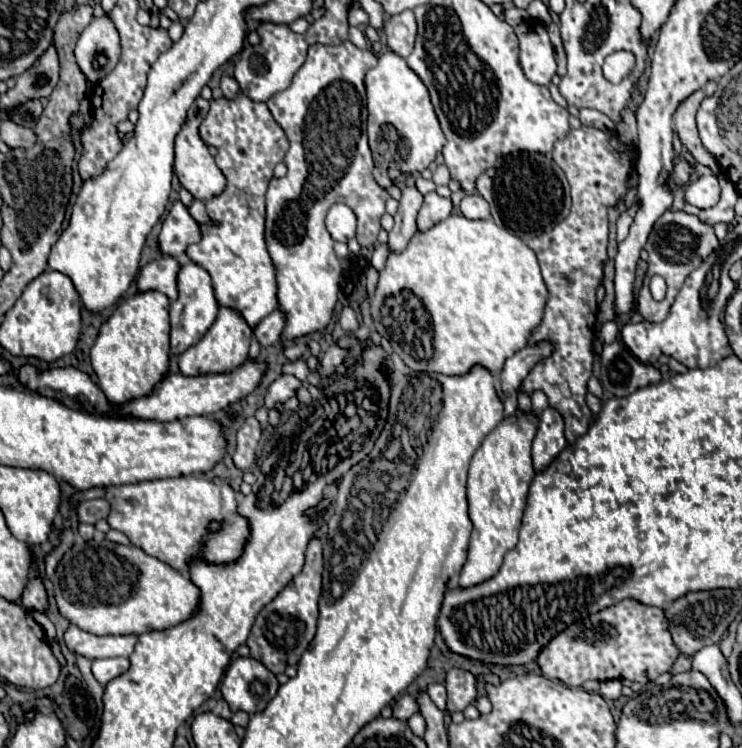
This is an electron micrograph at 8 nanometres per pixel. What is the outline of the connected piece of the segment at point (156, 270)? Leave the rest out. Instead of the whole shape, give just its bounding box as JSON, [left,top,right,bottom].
[138,256,180,300]

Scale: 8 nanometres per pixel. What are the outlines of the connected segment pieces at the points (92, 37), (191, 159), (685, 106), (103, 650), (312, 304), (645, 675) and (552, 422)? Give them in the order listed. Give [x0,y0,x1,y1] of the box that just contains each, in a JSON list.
[[76,16,120,84],[174,96,226,202],[674,90,720,172],[64,626,138,658],[266,42,390,342],[536,598,680,688],[532,408,566,472]]

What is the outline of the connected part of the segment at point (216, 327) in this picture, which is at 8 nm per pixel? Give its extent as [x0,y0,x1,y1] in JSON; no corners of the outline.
[178,308,252,376]

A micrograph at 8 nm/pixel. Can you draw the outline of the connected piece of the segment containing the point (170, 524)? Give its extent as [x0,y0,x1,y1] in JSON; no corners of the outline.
[106,476,250,574]

